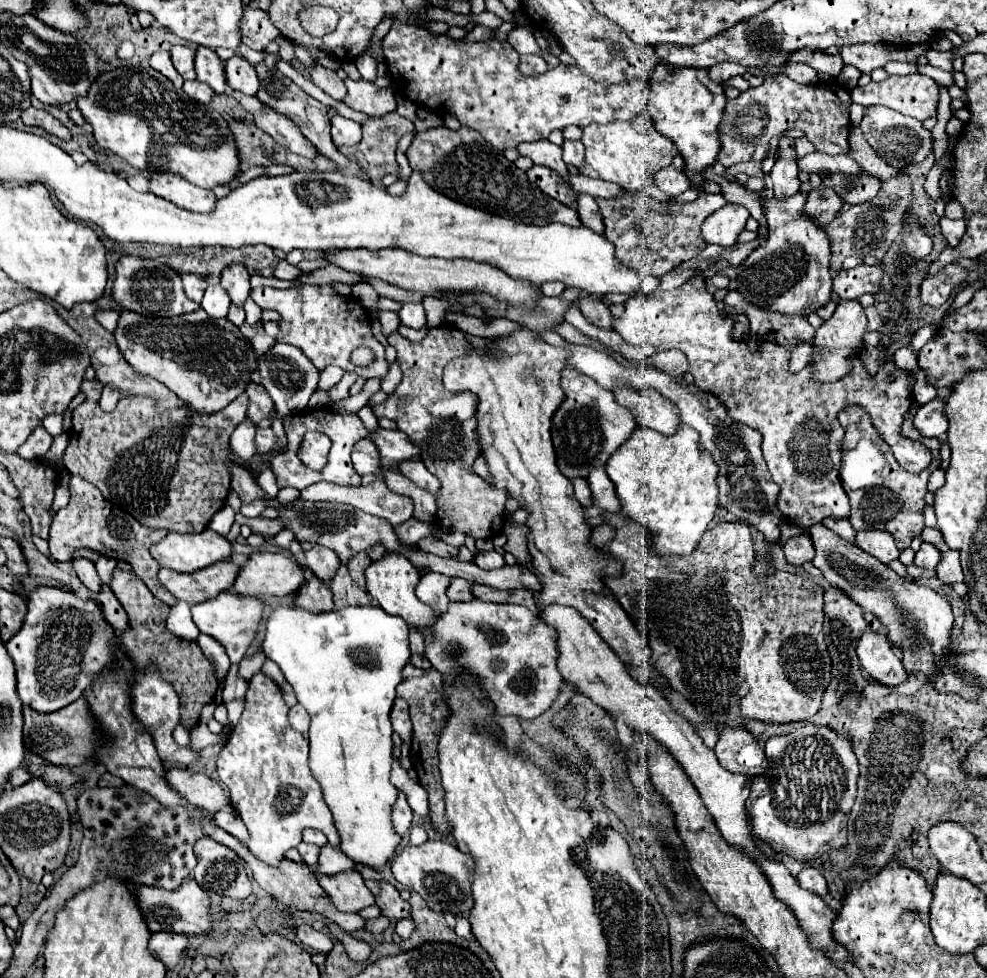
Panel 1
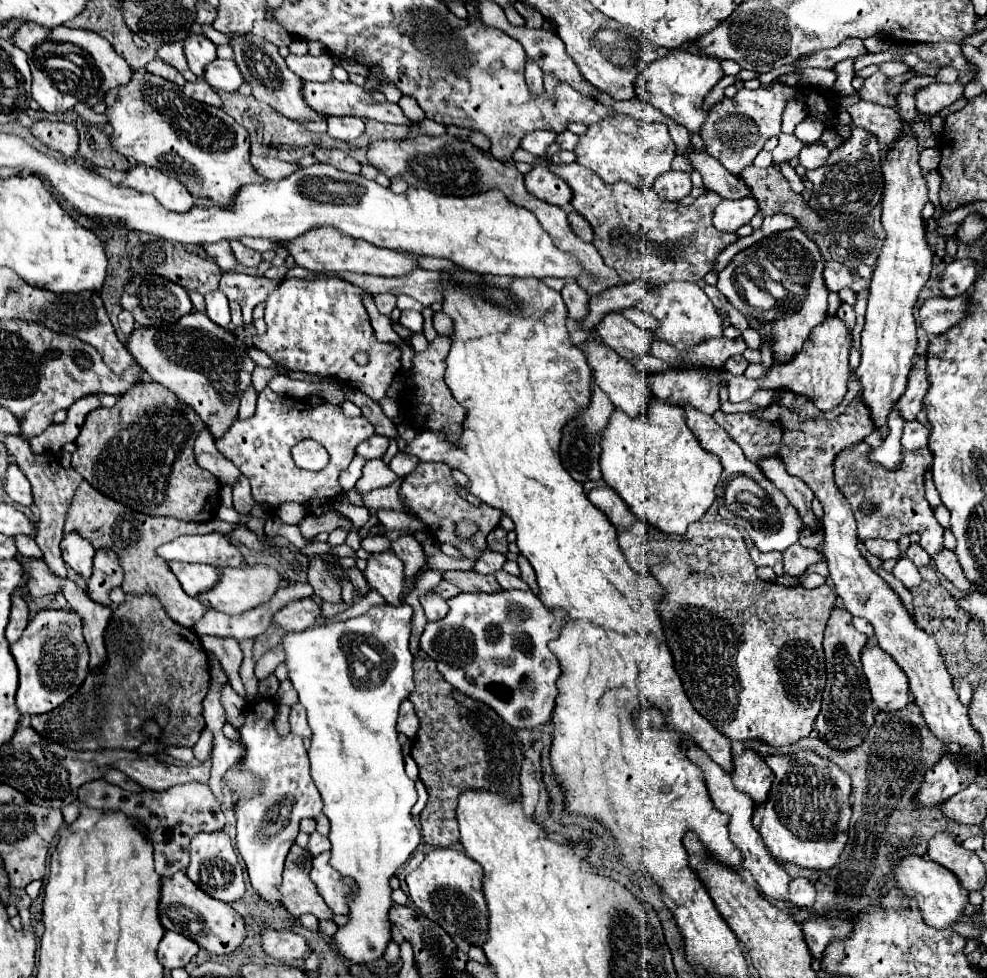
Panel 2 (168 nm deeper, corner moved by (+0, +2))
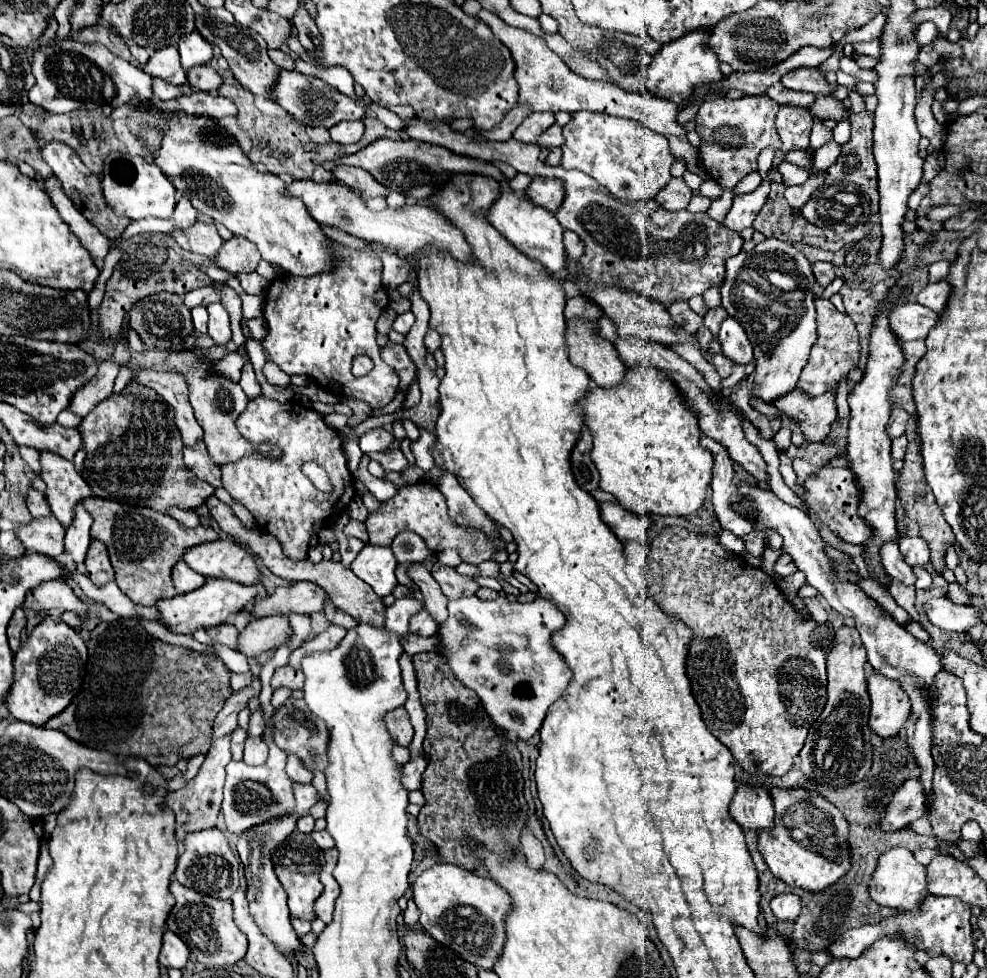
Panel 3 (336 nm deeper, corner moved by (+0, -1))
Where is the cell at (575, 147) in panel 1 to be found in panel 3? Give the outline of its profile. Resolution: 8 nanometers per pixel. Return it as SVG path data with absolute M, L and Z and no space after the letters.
M555 122L549 130L545 130L543 134L541 134L541 140L539 140L539 146L553 146L553 148L561 148L565 142L563 142L565 138L563 138L563 128Z

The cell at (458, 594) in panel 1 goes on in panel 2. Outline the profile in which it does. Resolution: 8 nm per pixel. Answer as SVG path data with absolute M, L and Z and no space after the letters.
M441 581L433 591L437 591L443 599L449 599L449 597L453 597L455 593L461 593L461 589L459 587L455 587L453 583L449 583L449 581Z

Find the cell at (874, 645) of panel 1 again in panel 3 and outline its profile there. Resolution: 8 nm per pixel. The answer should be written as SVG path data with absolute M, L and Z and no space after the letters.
M871 672L867 682L871 696L871 730L881 738L899 734L909 718L909 696L901 692L901 684L881 676L879 672Z

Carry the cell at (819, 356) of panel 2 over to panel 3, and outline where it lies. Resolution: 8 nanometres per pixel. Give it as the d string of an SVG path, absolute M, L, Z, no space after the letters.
M793 388L789 396L781 396L781 400L773 400L773 404L789 418L801 422L801 430L811 442L825 440L829 436L831 422L837 420L837 404L833 392L821 396L805 396L805 392Z

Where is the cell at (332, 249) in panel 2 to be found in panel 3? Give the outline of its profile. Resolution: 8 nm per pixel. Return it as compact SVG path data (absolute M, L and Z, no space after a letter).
M139 96L127 104L141 112L159 114L157 130L163 138L149 160L165 172L179 196L191 200L195 210L223 224L235 236L253 242L267 262L279 264L289 274L313 276L333 270L335 254L331 240L309 216L305 204L285 196L285 184L279 176L255 170L235 136L219 126L215 118L187 114L183 110L161 110L151 100L141 100Z

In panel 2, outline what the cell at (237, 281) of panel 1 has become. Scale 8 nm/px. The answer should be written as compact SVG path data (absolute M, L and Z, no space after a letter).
M217 241L217 243L205 243L201 245L205 249L205 253L209 257L213 257L213 261L223 269L223 271L233 271L233 267L237 265L233 251L229 247L229 241Z

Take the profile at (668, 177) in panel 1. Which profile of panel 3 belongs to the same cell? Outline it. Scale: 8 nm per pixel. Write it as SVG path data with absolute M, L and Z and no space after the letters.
M671 178L669 184L665 184L665 188L661 188L661 192L655 196L655 200L667 210L683 210L687 208L691 196L693 190L685 184L683 178Z

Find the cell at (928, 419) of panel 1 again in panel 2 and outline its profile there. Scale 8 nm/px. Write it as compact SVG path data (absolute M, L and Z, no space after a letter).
M917 421L905 423L903 435L901 435L901 447L905 451L915 451L919 447L925 447L929 441L929 429Z

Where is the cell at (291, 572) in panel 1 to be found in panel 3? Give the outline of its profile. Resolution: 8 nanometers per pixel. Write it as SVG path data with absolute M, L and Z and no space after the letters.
M207 578L207 582L201 588L193 590L189 594L181 594L181 596L175 596L175 598L169 598L169 600L161 600L161 602L157 602L157 608L163 616L163 620L169 624L169 628L175 634L191 634L199 626L209 628L209 626L217 626L217 624L225 622L229 616L233 616L239 610L243 610L245 606L253 604L255 596L257 596L255 586L237 584L237 582L225 580L225 578Z

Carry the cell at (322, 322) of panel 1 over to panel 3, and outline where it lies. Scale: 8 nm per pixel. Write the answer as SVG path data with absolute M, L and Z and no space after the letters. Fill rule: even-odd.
M331 240L331 248L337 258L333 272L315 274L309 278L285 276L285 278L278 278L271 282L271 286L267 288L267 294L265 294L263 318L267 322L267 336L263 340L263 350L269 356L269 360L273 364L277 364L285 374L311 376L313 380L317 380L323 388L327 388L331 392L359 398L359 400L367 402L371 408L385 408L397 392L399 376L397 376L397 372L393 372L393 368L389 368L381 360L381 356L379 356L381 348L375 342L375 334L377 334L375 322L377 322L381 310L389 304L387 292L383 290L383 284L381 284L381 270L383 270L381 260L373 252L349 250L345 246L339 246L339 243L334 240ZM359 354L369 356L375 366L367 376L355 378L351 374L351 360Z

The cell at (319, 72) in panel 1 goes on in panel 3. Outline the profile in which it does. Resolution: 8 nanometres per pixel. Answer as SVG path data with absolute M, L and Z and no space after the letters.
M269 50L269 56L271 60L279 66L279 68L285 68L285 70L295 70L295 60L287 54L283 54L281 50Z

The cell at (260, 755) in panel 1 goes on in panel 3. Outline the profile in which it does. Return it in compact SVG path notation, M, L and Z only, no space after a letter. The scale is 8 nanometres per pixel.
M293 782L293 794L295 794L295 810L289 816L279 816L279 820L267 820L265 824L257 824L257 826L249 828L249 830L239 834L239 842L237 842L237 852L239 852L241 862L245 866L247 900L249 900L251 914L253 914L255 922L259 924L259 928L267 934L267 938L273 940L273 944L277 944L277 948L285 956L295 954L297 950L301 950L303 944L295 936L295 930L293 930L293 926L289 922L287 896L285 896L285 890L281 888L281 882L275 876L271 858L273 858L275 848L281 846L291 836L291 832L297 828L297 820L301 816L305 816L309 812L309 808L317 802L317 790L313 788L313 784Z

